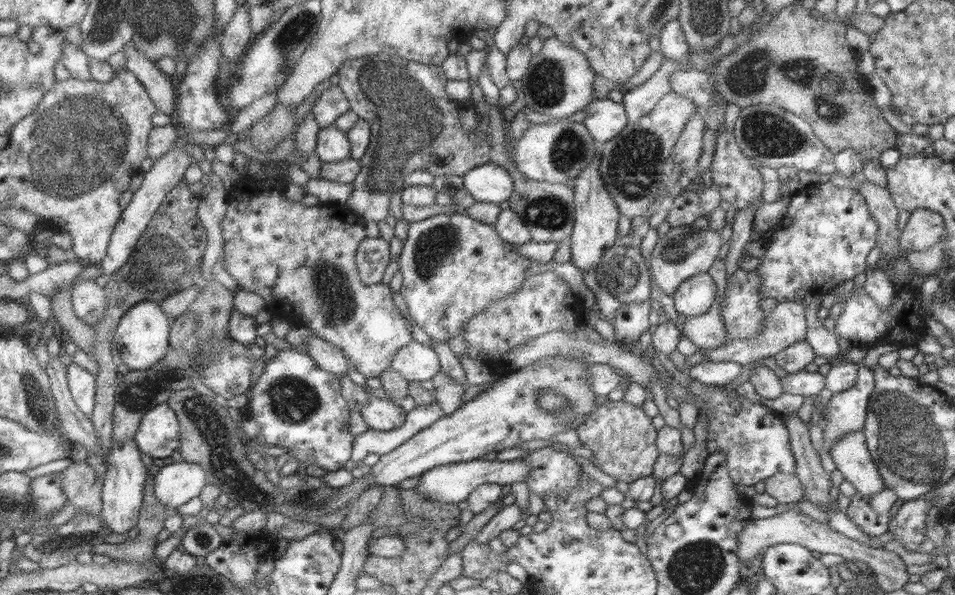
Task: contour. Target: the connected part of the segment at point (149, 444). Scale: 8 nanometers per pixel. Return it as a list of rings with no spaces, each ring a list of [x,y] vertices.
[[[157,404],[139,422],[132,441],[142,454],[152,458],[167,458],[180,448],[177,418],[167,404]]]

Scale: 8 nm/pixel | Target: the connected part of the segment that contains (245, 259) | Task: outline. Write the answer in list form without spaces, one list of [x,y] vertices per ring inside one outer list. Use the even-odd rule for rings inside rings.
[[[279,174],[271,176],[269,186],[267,178],[253,180],[249,177],[245,184],[233,185],[228,191],[235,200],[226,200],[226,210],[235,210],[235,214],[239,214],[239,210],[243,212],[243,208],[247,206],[245,212],[267,210],[267,214],[253,214],[249,218],[224,214],[225,218],[222,218],[220,223],[220,233],[224,239],[222,259],[225,271],[237,282],[241,290],[253,292],[263,299],[267,304],[266,310],[273,319],[284,319],[311,329],[315,337],[341,350],[343,356],[347,357],[348,370],[355,370],[366,379],[378,377],[383,370],[389,368],[395,351],[412,341],[412,337],[411,326],[393,305],[388,286],[365,286],[359,280],[353,259],[359,243],[365,238],[365,222],[357,214],[349,212],[349,208],[343,208],[343,212],[301,208],[299,201],[291,201],[281,192],[271,190],[281,184],[283,178]]]

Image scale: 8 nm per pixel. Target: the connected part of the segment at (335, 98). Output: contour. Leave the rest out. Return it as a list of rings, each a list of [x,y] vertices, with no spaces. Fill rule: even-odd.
[[[331,85],[328,89],[321,91],[314,100],[311,112],[317,121],[318,128],[327,126],[339,118],[344,112],[349,110],[348,100],[336,85]]]

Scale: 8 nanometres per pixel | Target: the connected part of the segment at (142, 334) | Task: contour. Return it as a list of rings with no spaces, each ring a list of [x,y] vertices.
[[[140,301],[131,306],[127,313],[115,327],[111,339],[110,353],[116,362],[126,364],[132,371],[147,371],[148,368],[161,360],[168,348],[168,335],[172,318],[165,315],[159,303]]]

